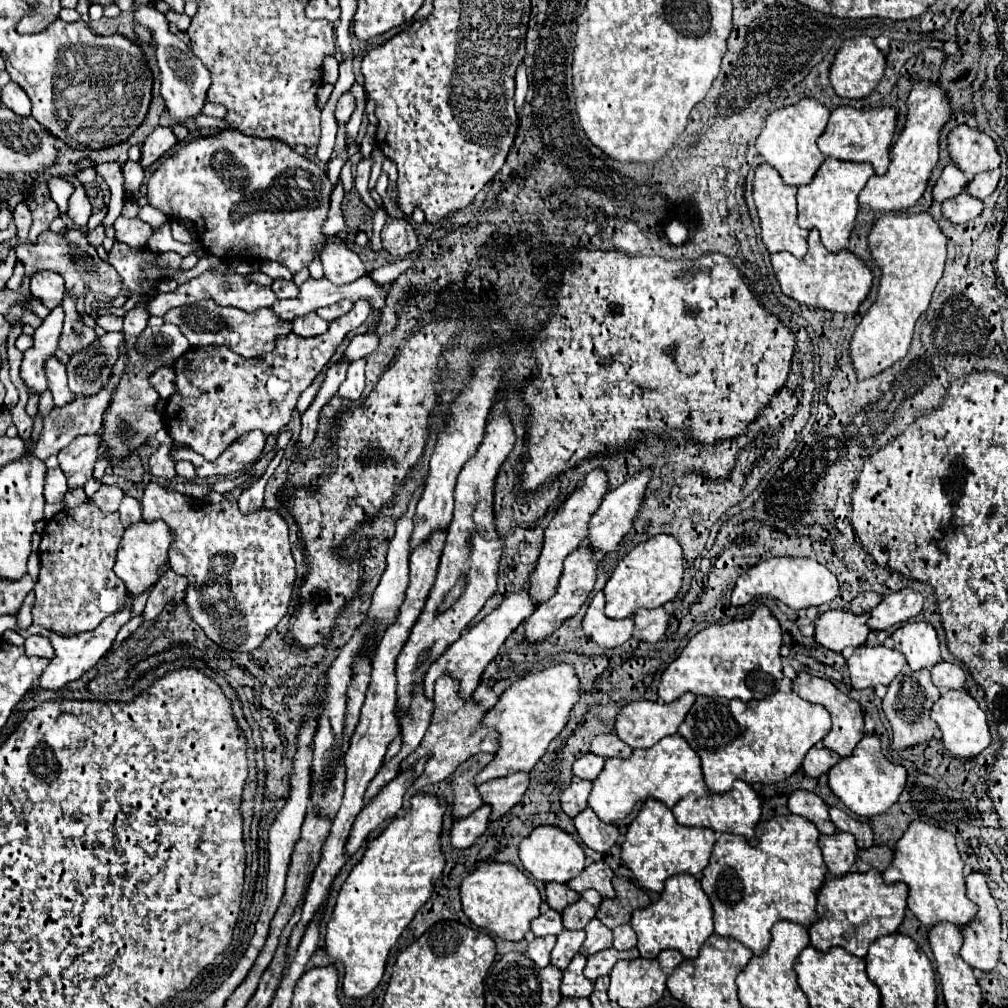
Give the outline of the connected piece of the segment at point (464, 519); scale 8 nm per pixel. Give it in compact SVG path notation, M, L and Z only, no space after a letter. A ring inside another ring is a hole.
M499 395L489 419L485 423L485 433L481 439L481 445L477 447L475 455L471 459L467 459L467 463L463 465L459 477L457 477L457 485L455 485L455 513L453 513L453 521L449 525L449 533L447 533L447 541L445 541L445 549L443 549L443 557L441 557L441 565L439 565L439 573L437 573L437 581L435 587L429 593L429 599L425 603L425 609L419 617L419 621L415 623L415 627L411 629L409 641L405 643L401 655L397 657L397 679L399 679L399 707L407 709L409 701L411 701L411 689L413 689L413 681L421 681L425 671L429 669L429 665L453 643L459 639L461 631L471 623L471 619L483 609L485 601L489 597L495 595L497 591L497 573L499 573L499 561L503 557L503 547L505 543L501 541L497 529L495 529L495 517L493 517L493 495L495 495L495 479L497 473L501 469L501 465L505 463L505 459L509 457L509 453L513 451L515 445L515 431L509 419L509 413L505 409L505 397ZM459 577L465 577L467 589L463 593L463 597L457 599L457 603L453 607L449 607L445 613L437 613L437 605L441 605L441 599L445 599L445 593L457 583ZM429 649L431 657L429 661L425 661L423 665L417 665L417 657Z

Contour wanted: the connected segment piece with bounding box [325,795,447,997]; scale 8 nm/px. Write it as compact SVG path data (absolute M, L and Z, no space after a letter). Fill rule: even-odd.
M415 795L411 799L411 809L399 817L395 817L385 831L373 839L363 855L363 859L353 867L351 875L343 883L337 905L333 909L333 917L327 923L325 945L327 953L333 961L341 961L345 965L345 979L343 979L343 993L347 997L365 997L369 995L383 977L387 955L403 929L411 923L417 909L421 909L435 889L435 881L441 877L445 869L445 853L441 849L441 831L443 831L443 815L447 803L435 795Z

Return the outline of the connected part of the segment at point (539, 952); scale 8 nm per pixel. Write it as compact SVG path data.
M543 937L543 939L533 939L529 943L529 949L527 949L527 955L529 959L539 965L539 967L547 967L551 963L551 951L555 947L555 937Z

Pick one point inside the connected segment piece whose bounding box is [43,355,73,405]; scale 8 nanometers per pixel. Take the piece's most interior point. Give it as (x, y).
(54, 370)

